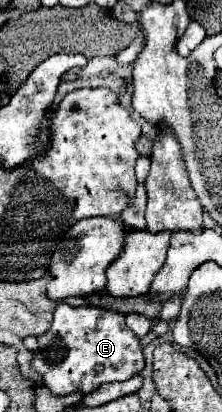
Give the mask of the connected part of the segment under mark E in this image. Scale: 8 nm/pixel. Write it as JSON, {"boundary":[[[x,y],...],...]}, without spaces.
{"boundary":[[[68,303],[56,305],[52,327],[38,337],[32,367],[42,373],[44,385],[56,393],[66,395],[72,391],[90,393],[108,381],[126,381],[144,367],[140,339],[126,327],[124,315],[100,307],[72,307]]]}

